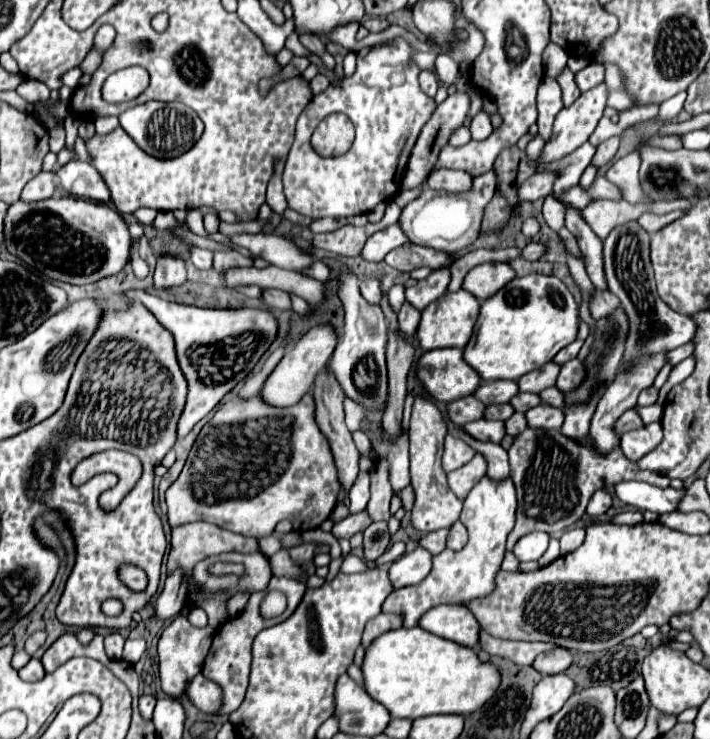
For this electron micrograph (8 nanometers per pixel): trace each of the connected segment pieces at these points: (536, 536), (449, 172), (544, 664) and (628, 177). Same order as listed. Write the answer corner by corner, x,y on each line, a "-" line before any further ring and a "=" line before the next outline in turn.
527,533
525,537
521,537
515,547
513,547
513,555
519,561
537,561
549,543
549,535
547,533
=
435,169
435,171
431,171
431,175
427,179
427,187
459,193
459,191
471,187
471,179
473,177
467,171
459,171
459,169
=
553,649
551,653
541,653
535,659
535,669
541,675
557,675
565,673
573,665
573,653
567,649
=
635,149
629,155
613,161
605,171
605,177
619,187
621,197
629,203
649,201
647,197
643,197
643,191
639,185
639,165
641,165
641,153
639,149

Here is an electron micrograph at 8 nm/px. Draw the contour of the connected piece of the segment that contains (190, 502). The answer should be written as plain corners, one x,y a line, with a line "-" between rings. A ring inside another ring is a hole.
309,393
287,409
269,407
257,395
249,401
231,399
225,403
201,429
181,475
165,493
169,525
207,521
245,537
267,537
283,519
289,519
297,533
319,527
335,507
339,479
329,443
319,433
313,413
315,405

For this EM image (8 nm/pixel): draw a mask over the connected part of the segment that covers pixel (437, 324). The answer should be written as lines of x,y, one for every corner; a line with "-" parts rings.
459,289
455,293
445,293
437,301
433,301
431,307
427,307
421,313
421,323
417,329
417,339
421,349
431,351
431,349
443,349
443,347
459,347
467,345
467,341
473,335
473,327
479,315
479,299
475,299
469,291

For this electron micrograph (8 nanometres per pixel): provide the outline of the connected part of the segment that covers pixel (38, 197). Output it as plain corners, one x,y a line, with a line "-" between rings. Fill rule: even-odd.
39,173
33,181
29,181
25,185
25,189
21,191
21,201
25,203
35,203
35,201
43,201
43,199
51,199
55,195
55,175
53,173

